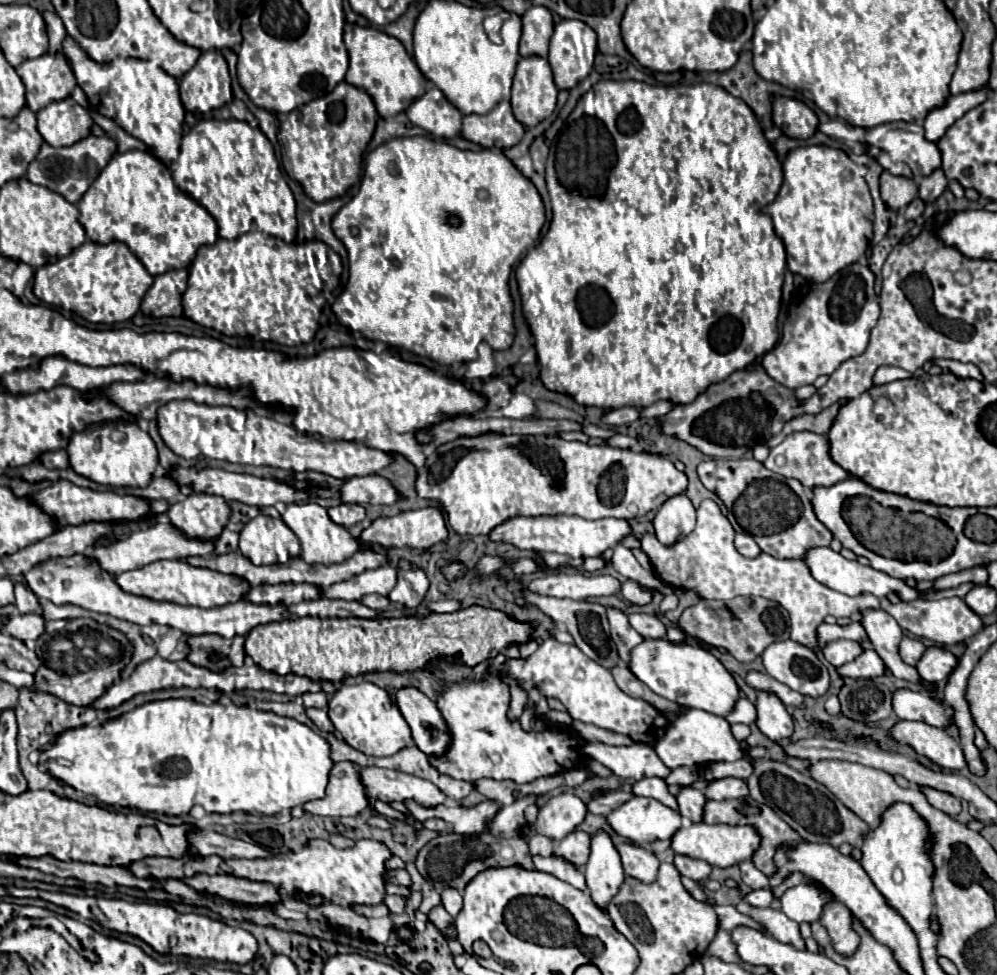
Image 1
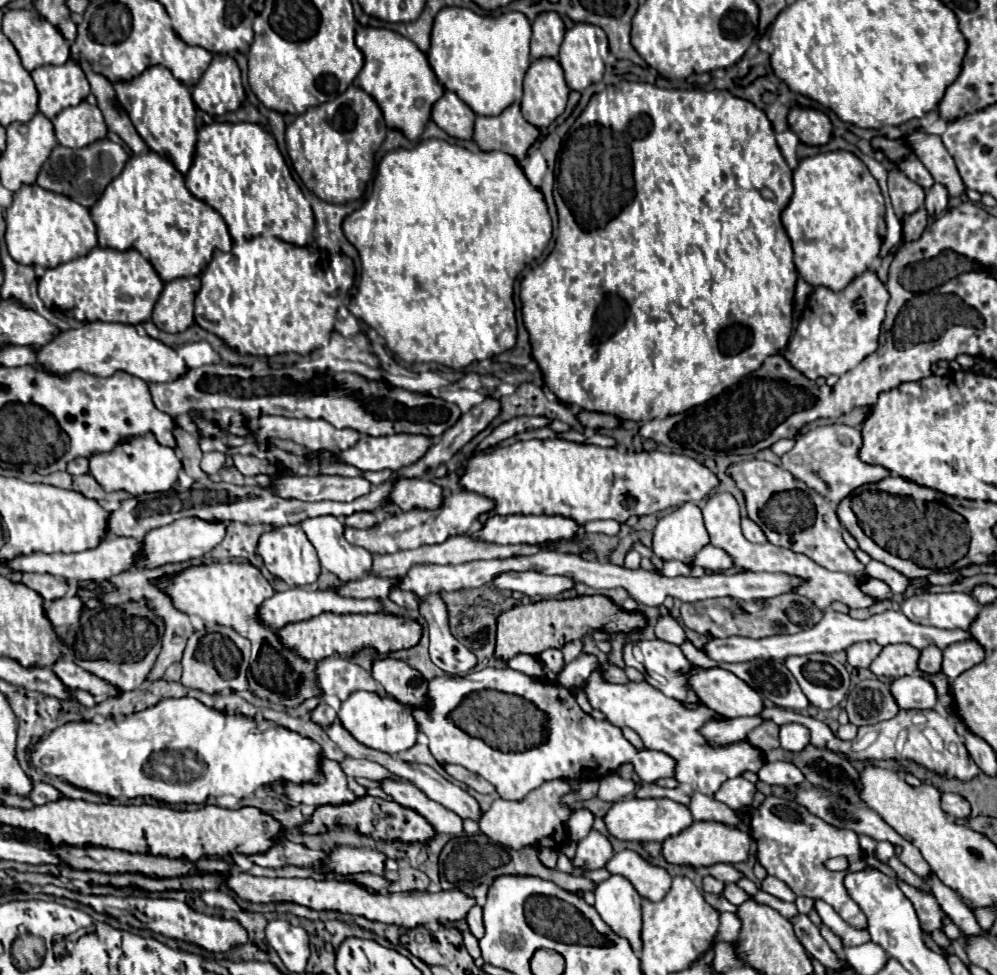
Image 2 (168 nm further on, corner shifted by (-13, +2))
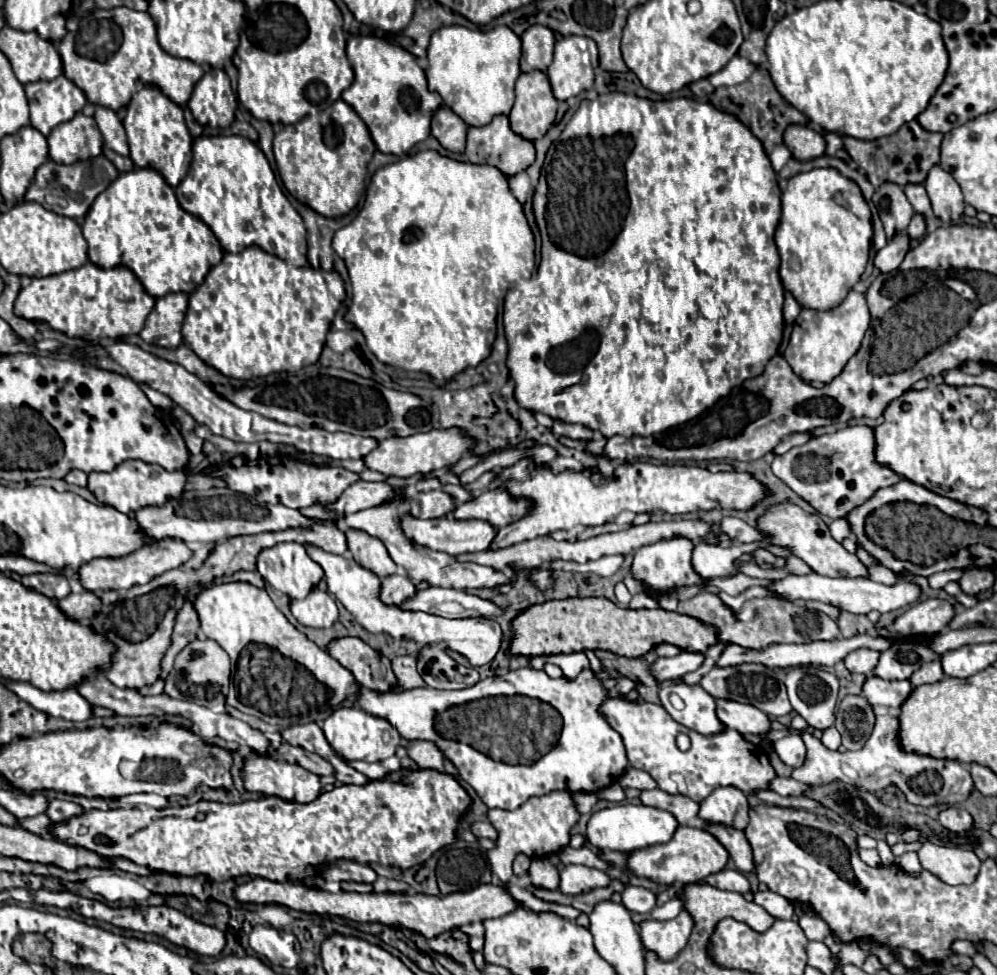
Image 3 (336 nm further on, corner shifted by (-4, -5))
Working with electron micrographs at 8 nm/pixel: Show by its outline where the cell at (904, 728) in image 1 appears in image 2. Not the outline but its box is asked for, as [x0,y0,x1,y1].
[760,708,980,780]

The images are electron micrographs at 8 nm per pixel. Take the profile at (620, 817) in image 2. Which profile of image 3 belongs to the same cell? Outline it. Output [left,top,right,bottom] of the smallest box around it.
[585,803,679,853]

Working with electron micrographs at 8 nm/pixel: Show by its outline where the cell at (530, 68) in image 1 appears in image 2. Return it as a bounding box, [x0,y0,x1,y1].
[522,58,568,128]

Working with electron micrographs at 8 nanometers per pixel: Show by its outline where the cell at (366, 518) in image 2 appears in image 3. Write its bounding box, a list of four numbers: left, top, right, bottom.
[347,529,397,577]

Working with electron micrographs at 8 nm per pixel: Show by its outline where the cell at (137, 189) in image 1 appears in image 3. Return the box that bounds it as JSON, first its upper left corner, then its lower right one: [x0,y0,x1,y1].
[81,169,223,299]

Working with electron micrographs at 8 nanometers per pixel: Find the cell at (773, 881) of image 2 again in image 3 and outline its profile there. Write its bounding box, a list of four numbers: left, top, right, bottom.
[755,891,793,919]

